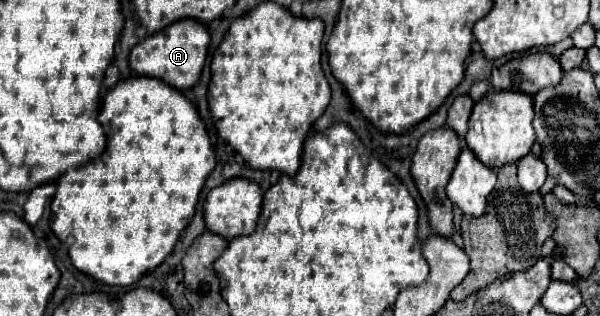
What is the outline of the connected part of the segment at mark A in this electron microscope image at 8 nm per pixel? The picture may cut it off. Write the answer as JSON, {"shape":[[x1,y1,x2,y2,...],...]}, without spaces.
{"shape":[[181,19,181,21,175,21,173,25,165,27,161,33,147,35,141,43,137,43,131,49,129,65,139,75,157,77,181,91,187,91,199,81,199,77,203,73,209,43,211,43,211,35,209,35,209,29,205,23,193,21,193,19]]}

